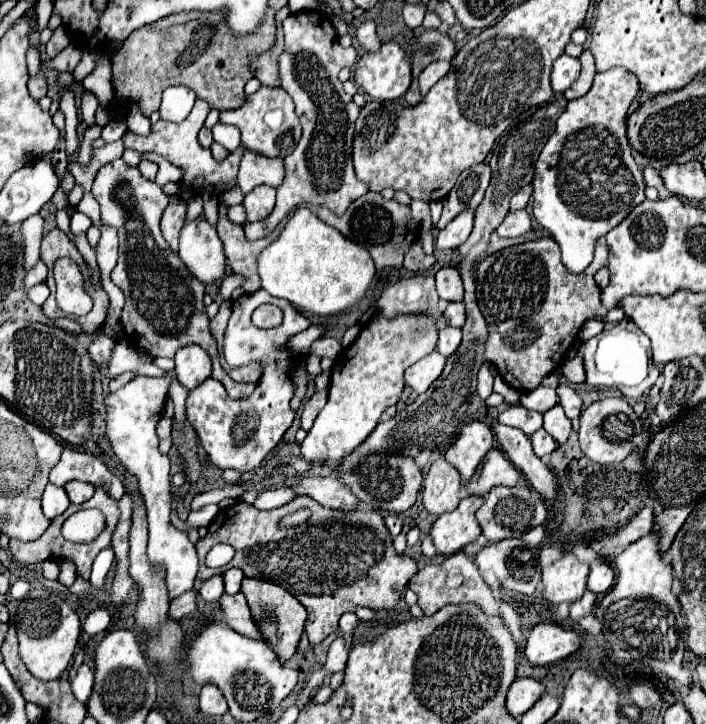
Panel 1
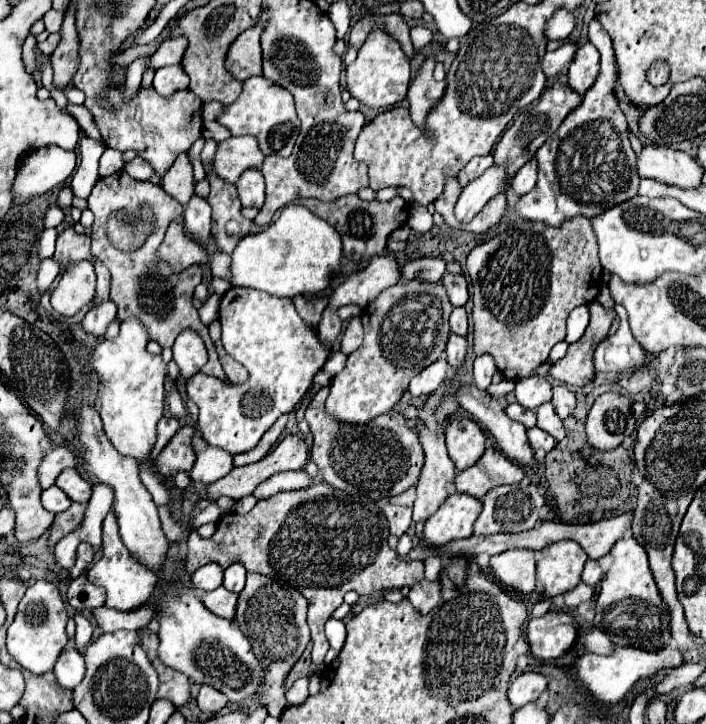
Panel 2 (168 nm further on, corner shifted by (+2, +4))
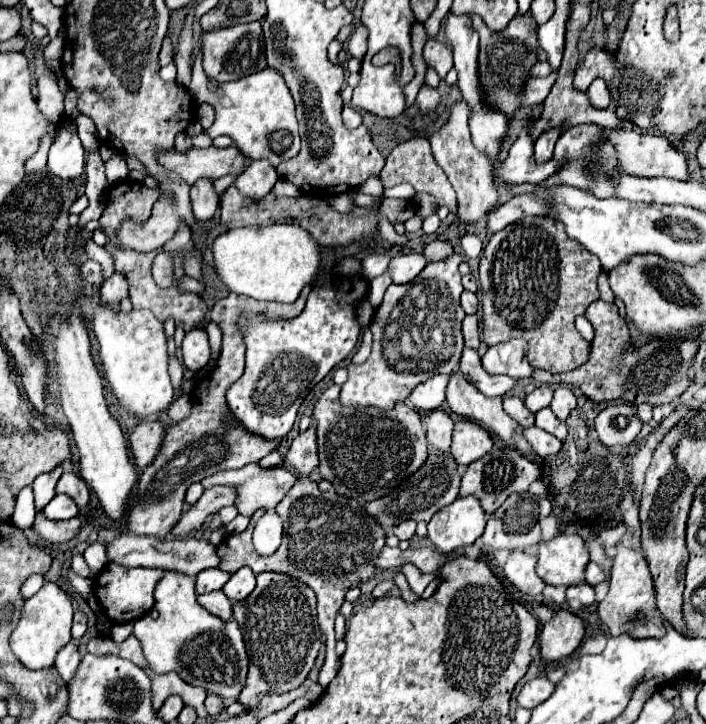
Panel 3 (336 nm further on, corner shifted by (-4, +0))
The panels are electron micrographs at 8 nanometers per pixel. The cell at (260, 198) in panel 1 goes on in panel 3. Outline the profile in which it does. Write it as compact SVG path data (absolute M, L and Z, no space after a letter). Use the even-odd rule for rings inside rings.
M251 161L247 169L237 177L237 189L251 197L253 201L261 201L267 193L271 193L273 185L277 183L275 167L271 167L269 161Z

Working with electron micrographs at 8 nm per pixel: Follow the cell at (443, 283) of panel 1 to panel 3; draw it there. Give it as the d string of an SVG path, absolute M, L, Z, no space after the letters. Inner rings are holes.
M463 291L461 293L461 307L465 309L465 313L475 313L477 311L477 295L471 291Z

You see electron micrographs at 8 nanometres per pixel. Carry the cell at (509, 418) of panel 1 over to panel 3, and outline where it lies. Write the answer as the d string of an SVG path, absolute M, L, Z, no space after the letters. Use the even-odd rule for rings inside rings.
M509 397L503 401L503 409L507 415L511 415L521 427L533 427L535 415L525 407L525 403L519 397Z

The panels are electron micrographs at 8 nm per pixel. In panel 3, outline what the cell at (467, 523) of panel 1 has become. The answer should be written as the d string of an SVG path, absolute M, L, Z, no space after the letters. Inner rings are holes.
M457 497L451 505L439 509L433 519L429 521L429 541L437 547L437 551L441 553L449 553L461 547L467 547L471 543L475 543L475 539L479 539L483 535L485 529L485 513L479 505L477 497Z

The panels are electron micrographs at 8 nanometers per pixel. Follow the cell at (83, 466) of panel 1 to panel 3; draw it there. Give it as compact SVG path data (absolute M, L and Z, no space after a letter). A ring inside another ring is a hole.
M57 465L53 471L43 473L33 481L33 493L35 493L35 507L37 509L43 509L49 503L49 499L53 499L55 485L57 485L61 473L63 473L63 467Z

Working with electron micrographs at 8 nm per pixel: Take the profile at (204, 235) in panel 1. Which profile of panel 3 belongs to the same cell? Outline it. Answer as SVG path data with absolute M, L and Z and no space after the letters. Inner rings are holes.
M201 179L191 187L191 203L193 203L193 215L199 221L209 221L217 207L219 207L219 197L213 191L213 183L209 179Z

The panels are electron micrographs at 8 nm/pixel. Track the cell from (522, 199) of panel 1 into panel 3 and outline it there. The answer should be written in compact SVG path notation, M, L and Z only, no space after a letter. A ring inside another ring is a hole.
M551 129L551 131L545 131L537 141L535 141L535 161L549 161L551 155L553 155L553 147L555 147L555 141L561 133L557 129Z

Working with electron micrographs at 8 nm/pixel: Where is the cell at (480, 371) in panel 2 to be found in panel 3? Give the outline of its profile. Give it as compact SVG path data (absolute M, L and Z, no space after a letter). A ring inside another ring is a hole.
M511 339L489 347L483 355L483 369L491 375L511 375L515 379L531 377L535 369L527 363L527 343L523 339Z

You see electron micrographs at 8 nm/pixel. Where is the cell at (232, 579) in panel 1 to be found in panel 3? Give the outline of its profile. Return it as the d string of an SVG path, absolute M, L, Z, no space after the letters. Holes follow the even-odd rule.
M241 567L239 571L235 571L231 575L231 579L225 583L223 593L231 599L231 601L241 601L245 599L251 591L255 589L255 573L249 567Z

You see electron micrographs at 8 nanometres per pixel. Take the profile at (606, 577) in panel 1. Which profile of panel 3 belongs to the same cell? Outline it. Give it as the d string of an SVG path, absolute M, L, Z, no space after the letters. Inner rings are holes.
M589 563L589 565L587 565L587 571L585 571L585 581L587 581L589 585L597 585L597 583L605 581L603 569L601 569L597 563Z

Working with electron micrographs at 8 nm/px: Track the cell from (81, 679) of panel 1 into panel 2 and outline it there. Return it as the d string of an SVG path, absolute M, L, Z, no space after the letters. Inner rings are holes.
M65 647L55 663L55 677L59 685L63 685L65 689L73 689L81 683L83 675L85 675L83 655L75 647Z

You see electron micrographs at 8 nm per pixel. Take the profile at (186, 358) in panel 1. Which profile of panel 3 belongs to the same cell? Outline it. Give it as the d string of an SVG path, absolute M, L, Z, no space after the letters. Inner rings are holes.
M203 327L191 329L185 339L183 339L183 363L187 369L191 371L201 371L207 367L209 359L211 359L211 349L209 349L209 341L207 341L207 333Z

